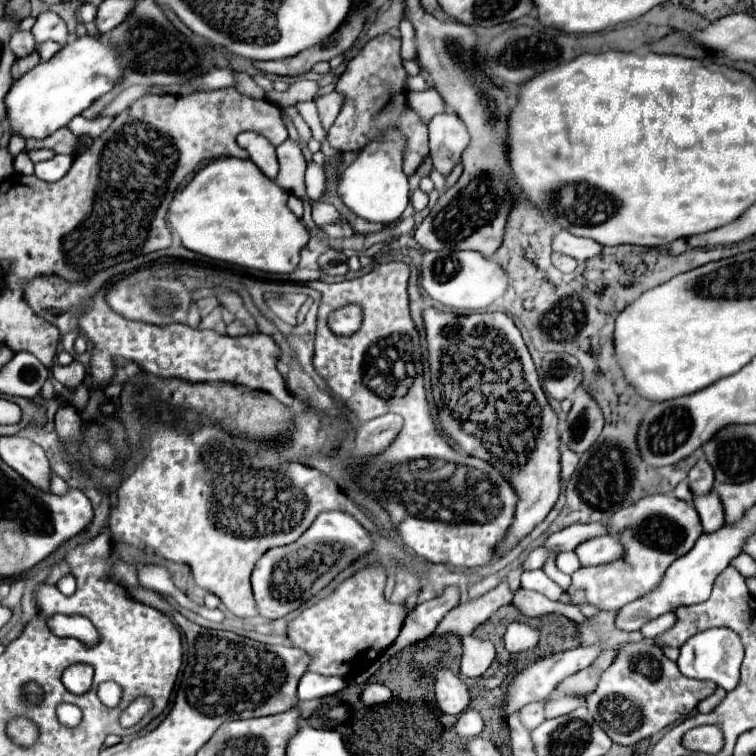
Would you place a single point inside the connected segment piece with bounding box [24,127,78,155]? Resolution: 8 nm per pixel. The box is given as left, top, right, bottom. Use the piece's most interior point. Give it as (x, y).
(60, 141)

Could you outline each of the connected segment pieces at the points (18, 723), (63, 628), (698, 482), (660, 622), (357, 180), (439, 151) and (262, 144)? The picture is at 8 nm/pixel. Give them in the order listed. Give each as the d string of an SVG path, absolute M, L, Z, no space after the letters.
M22 717L18 719L12 719L10 723L8 723L8 737L12 737L12 741L16 743L16 745L34 745L34 741L38 741L38 727L36 725L32 725L32 721L28 723L28 719L24 717L24 721L22 721Z
M54 615L48 619L48 629L60 637L76 637L84 643L92 639L92 623L82 615Z
M700 459L688 473L688 485L692 495L706 495L714 489L714 473L706 459Z
M666 613L666 615L660 615L660 617L652 619L650 623L646 623L640 631L642 631L644 637L654 639L654 637L666 633L668 629L672 629L674 625L676 625L676 615L674 615L674 613Z
M390 127L384 131L382 139L370 141L354 159L350 167L344 169L338 185L340 199L360 217L374 223L394 223L408 205L408 179L402 171L404 163L404 137L398 127Z
M446 111L432 117L432 121L428 123L428 131L430 131L430 159L436 171L448 177L470 143L466 125L460 121L460 117L456 117L456 113Z
M240 133L238 135L238 145L248 151L250 159L270 177L274 179L278 175L278 161L276 161L276 151L274 147L256 133Z

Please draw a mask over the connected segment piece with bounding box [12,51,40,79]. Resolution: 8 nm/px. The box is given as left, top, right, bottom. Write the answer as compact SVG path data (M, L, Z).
M38 51L30 53L30 57L20 57L20 59L16 59L16 63L12 65L12 77L14 77L14 79L22 77L28 69L36 67L38 63L40 63L40 53L38 53Z

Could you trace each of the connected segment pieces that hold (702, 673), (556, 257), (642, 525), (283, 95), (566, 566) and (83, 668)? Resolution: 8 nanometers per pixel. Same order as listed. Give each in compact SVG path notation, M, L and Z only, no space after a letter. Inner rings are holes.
M716 627L716 629L708 629L708 631L702 631L702 633L690 637L680 647L680 657L676 663L682 671L682 675L686 675L690 679L710 679L716 685L724 687L726 691L732 691L740 683L742 657L744 657L744 649L742 649L740 637L736 637L736 633L732 629Z
M552 253L552 263L562 273L570 273L570 271L576 269L576 259L572 259L568 255L562 255L562 253Z
M648 495L634 505L616 511L606 521L606 525L608 535L618 535L618 539L626 547L624 557L598 567L580 567L572 575L570 589L562 589L558 583L546 577L542 569L524 571L522 587L534 589L550 599L560 599L562 595L568 595L572 605L576 607L594 605L600 611L616 611L620 607L620 599L638 599L650 589L654 589L670 563L686 555L686 551L692 549L694 539L702 535L700 519L694 505L672 495Z
M296 81L286 91L268 91L266 97L278 107L286 107L286 105L296 105L298 101L314 99L316 91L318 91L316 81Z
M572 551L560 555L560 571L572 573L572 571L576 571L576 567L578 567L578 559L576 559L576 555Z
M70 665L62 673L62 683L70 693L82 695L82 693L86 693L90 689L92 675L94 675L92 665Z

